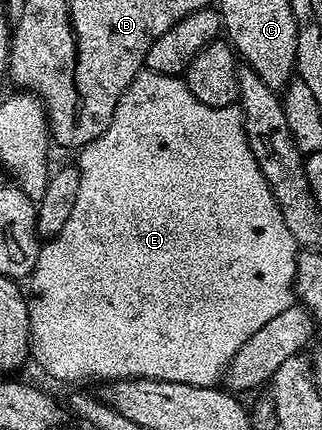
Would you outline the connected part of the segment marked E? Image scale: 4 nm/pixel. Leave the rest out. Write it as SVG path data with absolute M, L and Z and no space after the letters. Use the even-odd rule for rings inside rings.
M143 69L119 97L111 125L107 125L98 139L80 148L78 155L81 156L75 159L79 169L79 197L75 197L75 209L71 209L71 218L57 236L40 244L35 269L27 279L31 359L51 378L77 383L73 385L85 385L88 379L162 379L211 387L224 376L226 367L235 353L243 349L247 337L263 329L271 317L279 317L285 308L294 306L299 248L255 161L255 153L251 153L241 117L241 108L237 105L203 105L203 101L187 89L184 78Z

